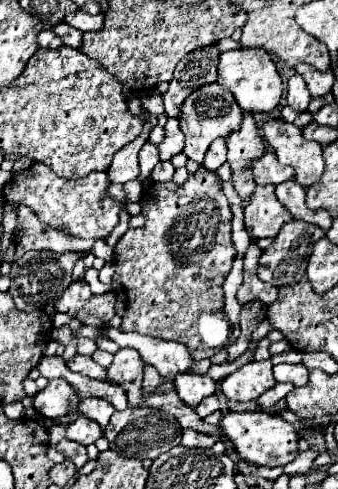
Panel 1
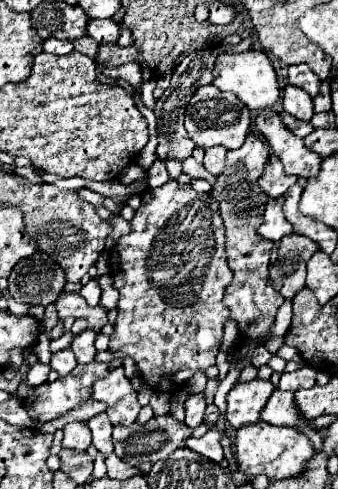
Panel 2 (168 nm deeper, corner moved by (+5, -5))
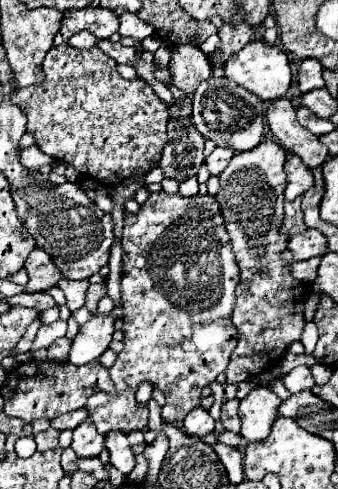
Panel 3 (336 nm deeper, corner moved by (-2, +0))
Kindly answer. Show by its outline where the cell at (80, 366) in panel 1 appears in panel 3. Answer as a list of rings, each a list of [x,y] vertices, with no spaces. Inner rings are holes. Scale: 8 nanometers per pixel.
[[[59,338],[55,340],[47,350],[49,350],[49,358],[55,362],[67,362],[69,358],[69,348],[71,348],[71,340],[69,338]]]

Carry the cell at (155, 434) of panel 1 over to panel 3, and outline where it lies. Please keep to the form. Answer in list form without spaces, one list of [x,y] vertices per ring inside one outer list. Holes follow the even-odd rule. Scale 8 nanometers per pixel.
[[[141,430],[129,432],[127,438],[129,438],[129,444],[131,444],[133,454],[141,454],[141,452],[145,450],[145,438],[143,438],[143,432],[141,432]]]

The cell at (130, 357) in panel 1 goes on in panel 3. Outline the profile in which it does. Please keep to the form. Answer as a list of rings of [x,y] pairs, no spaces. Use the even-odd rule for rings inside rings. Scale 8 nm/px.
[[[125,388],[121,392],[95,392],[85,404],[89,410],[89,418],[97,426],[97,430],[105,436],[111,430],[131,432],[147,426],[149,412],[135,400],[135,392]]]

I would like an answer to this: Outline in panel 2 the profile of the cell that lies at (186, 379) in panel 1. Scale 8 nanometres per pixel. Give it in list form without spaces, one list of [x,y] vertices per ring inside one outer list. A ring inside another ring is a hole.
[[[198,393],[198,395],[190,395],[188,401],[186,401],[186,419],[184,423],[188,427],[198,427],[202,425],[204,421],[204,409],[206,409],[206,403],[204,403],[204,395]]]

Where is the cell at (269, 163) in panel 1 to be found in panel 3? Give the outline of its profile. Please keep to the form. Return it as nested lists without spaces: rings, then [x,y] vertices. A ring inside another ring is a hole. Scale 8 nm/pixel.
[[[291,156],[285,162],[285,172],[287,172],[287,188],[285,188],[285,200],[295,200],[301,196],[307,188],[313,184],[311,170],[303,166],[303,162],[297,156]]]

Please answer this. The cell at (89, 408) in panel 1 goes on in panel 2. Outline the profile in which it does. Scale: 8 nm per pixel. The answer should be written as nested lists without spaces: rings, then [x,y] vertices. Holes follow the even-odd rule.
[[[100,413],[88,421],[88,427],[92,431],[92,445],[104,455],[110,457],[114,453],[114,443],[112,443],[112,423],[108,421],[106,413]]]

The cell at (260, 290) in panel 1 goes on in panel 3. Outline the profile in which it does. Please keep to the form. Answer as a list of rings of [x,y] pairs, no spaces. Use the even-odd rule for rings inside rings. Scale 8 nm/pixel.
[[[267,138],[253,150],[237,152],[229,166],[219,174],[221,188],[215,198],[221,206],[233,254],[241,270],[241,282],[237,284],[237,302],[233,310],[237,346],[225,370],[229,384],[239,384],[277,364],[285,354],[287,344],[301,338],[305,324],[305,286],[301,286],[301,282],[289,274],[289,270],[283,266],[285,262],[281,260],[281,252],[287,248],[287,236],[279,232],[285,202],[283,190],[287,184],[283,164],[285,150]]]

